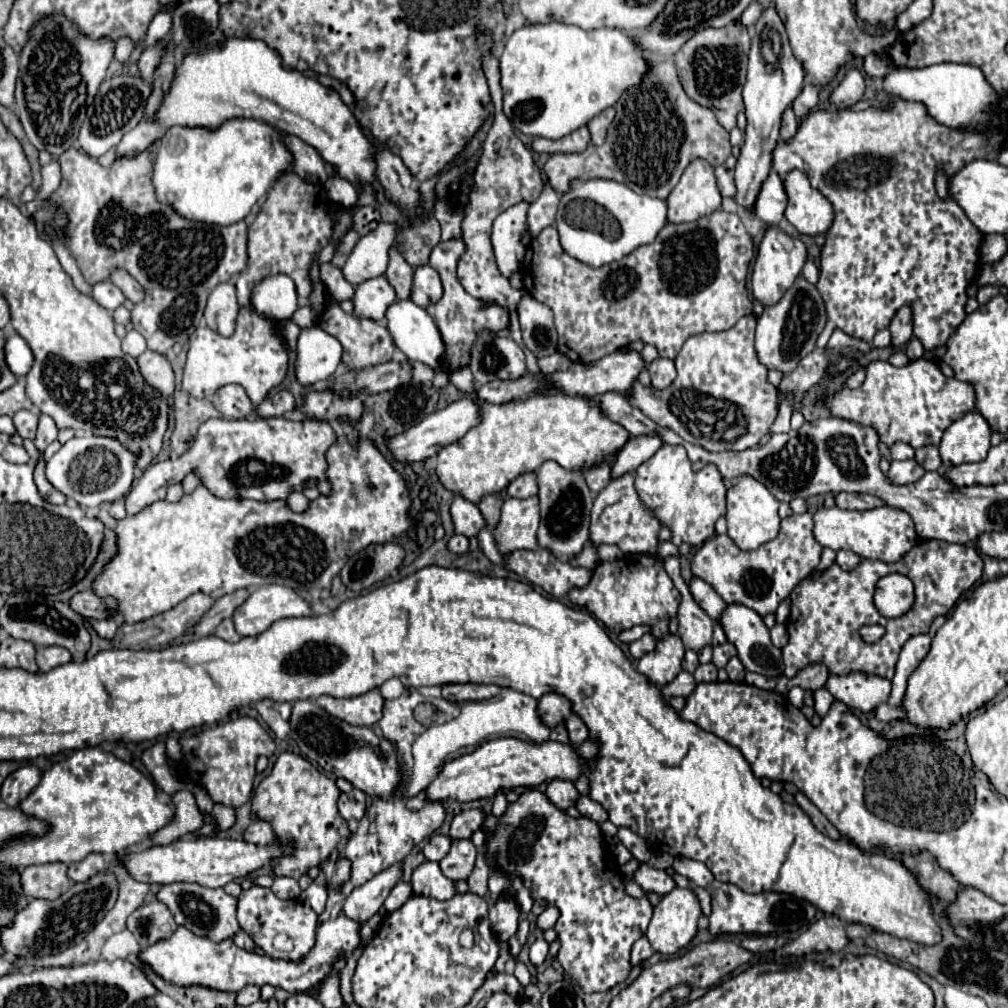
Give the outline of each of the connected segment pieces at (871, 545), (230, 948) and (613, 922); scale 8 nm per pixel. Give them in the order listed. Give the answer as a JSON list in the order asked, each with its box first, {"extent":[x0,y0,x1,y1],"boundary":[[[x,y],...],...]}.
[{"extent":[813,507,917,563],"boundary":[[[819,507],[813,513],[813,535],[815,539],[833,551],[849,549],[863,559],[881,559],[893,563],[917,543],[917,533],[913,529],[913,521],[905,511],[897,511],[893,507],[879,507],[871,511],[845,511],[839,507]]]},{"extent":[139,913,361,993],"boundary":[[[339,913],[337,917],[325,921],[317,929],[317,943],[313,951],[309,953],[309,959],[303,959],[301,963],[289,963],[283,959],[269,959],[267,955],[257,955],[253,951],[239,949],[233,939],[225,939],[221,943],[211,941],[209,937],[199,937],[193,931],[179,927],[169,939],[157,941],[155,945],[149,945],[141,949],[139,959],[149,965],[159,977],[163,977],[167,983],[179,985],[179,987],[207,987],[213,991],[227,991],[227,993],[239,993],[245,985],[275,985],[289,993],[309,991],[315,983],[321,983],[333,969],[333,963],[345,955],[353,953],[353,949],[359,947],[361,941],[361,923],[355,919],[349,919],[345,913]]]},{"extent":[485,789,653,991],"boundary":[[[527,789],[507,807],[501,819],[487,815],[485,827],[493,831],[487,845],[489,865],[495,863],[509,875],[521,875],[525,879],[525,887],[533,891],[533,899],[545,899],[549,905],[559,907],[561,917],[555,923],[555,931],[561,941],[557,955],[561,967],[583,987],[583,991],[607,991],[623,983],[631,971],[631,945],[647,931],[653,907],[649,899],[633,899],[625,893],[625,877],[619,877],[621,871],[617,861],[605,861],[605,843],[599,825],[587,817],[573,819],[559,811],[541,791]]]}]

